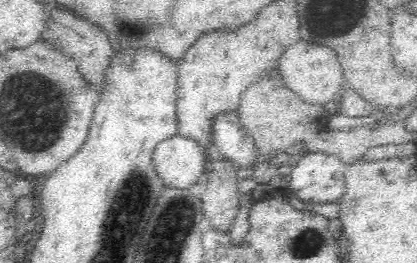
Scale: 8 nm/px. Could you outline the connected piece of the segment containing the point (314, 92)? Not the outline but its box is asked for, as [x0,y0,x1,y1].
[280,39,342,105]

